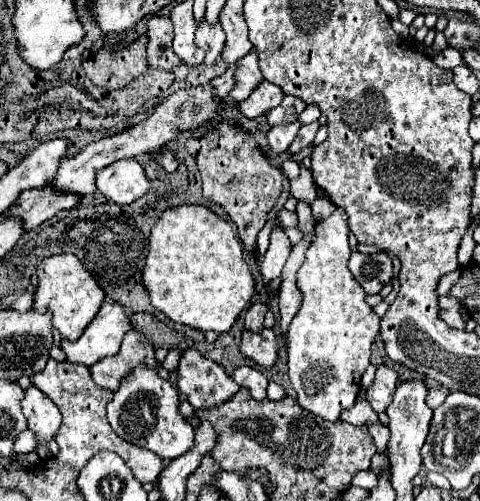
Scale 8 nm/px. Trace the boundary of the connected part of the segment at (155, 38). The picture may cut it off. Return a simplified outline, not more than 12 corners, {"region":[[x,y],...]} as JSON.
{"region":[[169,16],[147,24],[147,62],[175,72],[183,66],[171,50]]}

